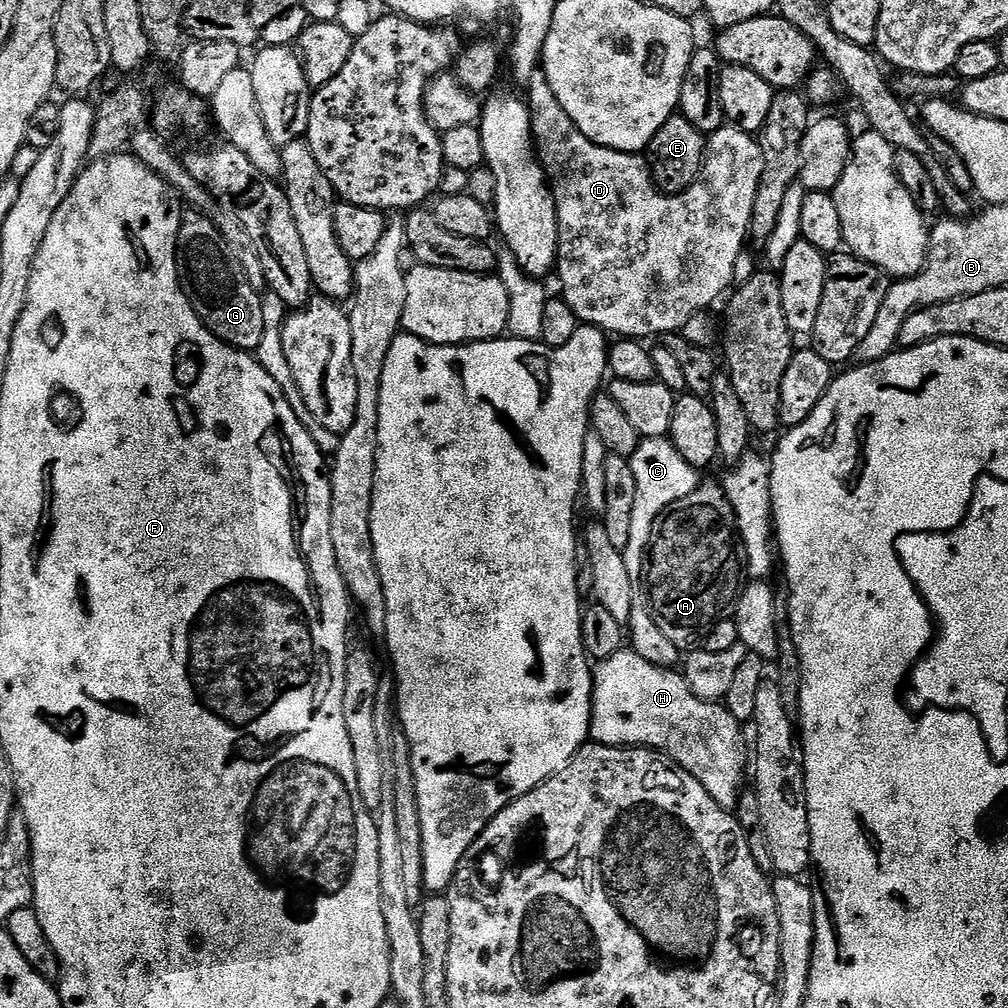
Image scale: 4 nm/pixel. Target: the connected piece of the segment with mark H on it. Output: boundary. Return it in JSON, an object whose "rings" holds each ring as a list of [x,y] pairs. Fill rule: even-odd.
{"rings":[[[621,650],[595,665],[592,674],[592,721],[590,736],[598,744],[618,744],[637,748],[653,748],[681,764],[687,772],[718,802],[718,806],[735,809],[741,792],[745,791],[744,771],[750,768],[750,748],[744,745],[741,721],[735,720],[720,702],[699,700],[690,690],[688,679],[679,671],[660,668],[637,652]]]}

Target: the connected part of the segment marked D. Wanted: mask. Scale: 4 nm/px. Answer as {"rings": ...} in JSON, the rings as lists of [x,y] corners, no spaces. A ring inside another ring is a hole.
{"rings":[[[538,74],[526,85],[526,103],[532,109],[532,138],[536,146],[536,155],[540,157],[540,165],[544,167],[545,177],[551,187],[552,197],[556,203],[556,217],[558,218],[558,254],[556,255],[555,271],[560,272],[560,288],[562,298],[574,310],[581,325],[599,328],[605,334],[611,334],[616,338],[648,338],[644,336],[657,336],[663,338],[669,334],[679,333],[684,329],[690,318],[711,309],[710,306],[723,294],[733,287],[732,275],[734,274],[734,262],[738,262],[740,253],[745,251],[752,226],[752,211],[754,210],[754,198],[758,194],[758,186],[762,182],[762,170],[764,169],[764,155],[760,149],[760,141],[753,133],[744,132],[740,128],[725,126],[711,133],[706,140],[704,153],[704,169],[701,170],[698,179],[689,186],[685,192],[665,194],[659,191],[652,182],[652,172],[648,169],[647,159],[643,155],[631,152],[619,152],[606,146],[598,146],[562,110],[562,102],[554,98],[554,90],[550,90],[550,82],[542,74]]]}

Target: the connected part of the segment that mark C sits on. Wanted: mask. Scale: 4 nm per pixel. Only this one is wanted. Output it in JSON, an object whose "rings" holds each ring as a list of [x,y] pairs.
{"rings":[[[662,436],[649,440],[641,439],[638,450],[630,459],[638,485],[638,495],[634,498],[634,515],[630,521],[630,542],[622,551],[626,570],[630,570],[630,582],[640,586],[646,580],[646,557],[650,530],[654,526],[658,514],[662,514],[662,510],[666,510],[666,506],[686,498],[686,494],[690,494],[690,490],[694,490],[702,483],[702,476],[694,466],[690,466],[690,462],[686,462],[686,458],[682,458],[682,454],[678,454],[671,439]]]}

